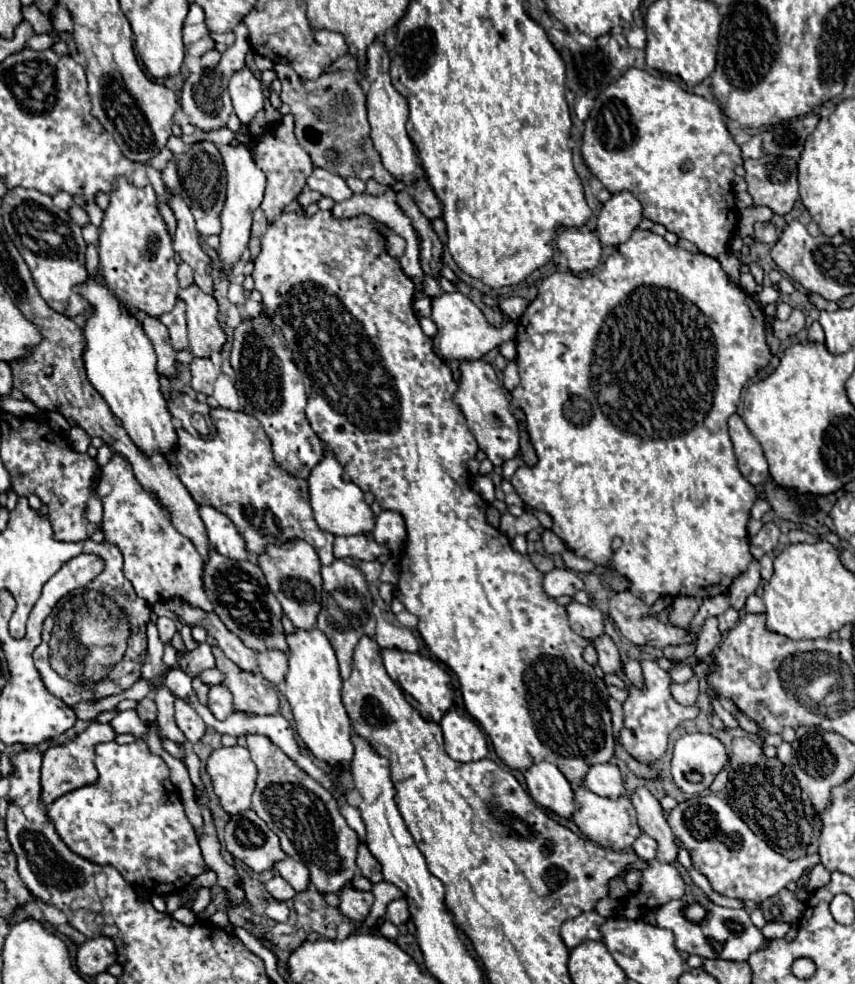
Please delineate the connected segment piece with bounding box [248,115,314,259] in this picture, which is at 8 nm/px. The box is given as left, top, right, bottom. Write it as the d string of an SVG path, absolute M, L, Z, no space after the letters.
M286 115L286 117L276 125L276 129L266 131L266 135L264 135L262 139L254 139L252 143L254 143L254 149L256 149L256 165L258 165L260 171L264 171L264 175L266 175L264 201L262 201L262 205L254 211L252 233L250 233L250 243L248 243L250 255L252 255L252 259L256 259L258 253L260 253L262 235L264 235L266 227L270 225L270 219L274 219L276 215L280 215L280 213L282 213L282 207L290 205L290 203L300 195L300 191L302 191L304 185L306 185L306 177L312 173L314 165L312 165L308 153L298 145L298 141L296 141L296 137L294 137L294 117L292 117L292 115Z

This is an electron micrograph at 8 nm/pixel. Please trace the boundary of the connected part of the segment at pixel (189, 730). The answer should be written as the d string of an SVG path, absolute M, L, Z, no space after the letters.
M176 697L176 703L174 703L174 709L176 709L178 729L186 735L186 739L190 743L198 743L202 739L202 735L206 733L206 725L204 725L202 717L196 713L196 709L188 701L178 699L178 697Z

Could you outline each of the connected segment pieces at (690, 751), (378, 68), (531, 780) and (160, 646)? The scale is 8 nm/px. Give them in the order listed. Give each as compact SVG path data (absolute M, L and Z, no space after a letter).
M686 733L674 743L672 777L674 783L690 795L698 795L710 787L716 773L728 761L724 745L706 733Z
M374 41L366 49L366 61L358 65L358 71L362 75L364 91L366 91L366 109L368 109L368 121L370 121L370 139L374 141L374 149L380 153L382 165L400 181L410 185L418 177L424 177L424 171L418 167L416 161L416 149L406 133L406 121L408 121L408 103L406 99L392 87L390 75L390 57L386 51L386 45L380 41Z
M536 763L526 773L526 787L532 799L546 807L548 811L572 819L576 807L580 807L574 799L574 791L568 785L568 779L562 771L552 763Z
M148 623L148 655L146 655L146 663L142 667L142 679L150 681L156 687L162 685L160 675L164 671L162 665L162 651L164 651L164 643L158 639L158 631L154 623Z

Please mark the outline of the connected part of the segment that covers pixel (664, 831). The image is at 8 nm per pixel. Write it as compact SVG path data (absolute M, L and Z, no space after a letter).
M636 787L634 793L630 795L632 805L638 813L638 823L646 835L656 839L658 843L658 857L664 863L674 863L678 855L678 847L674 843L674 833L666 823L666 817L662 813L662 807L658 799L646 789L646 787Z

